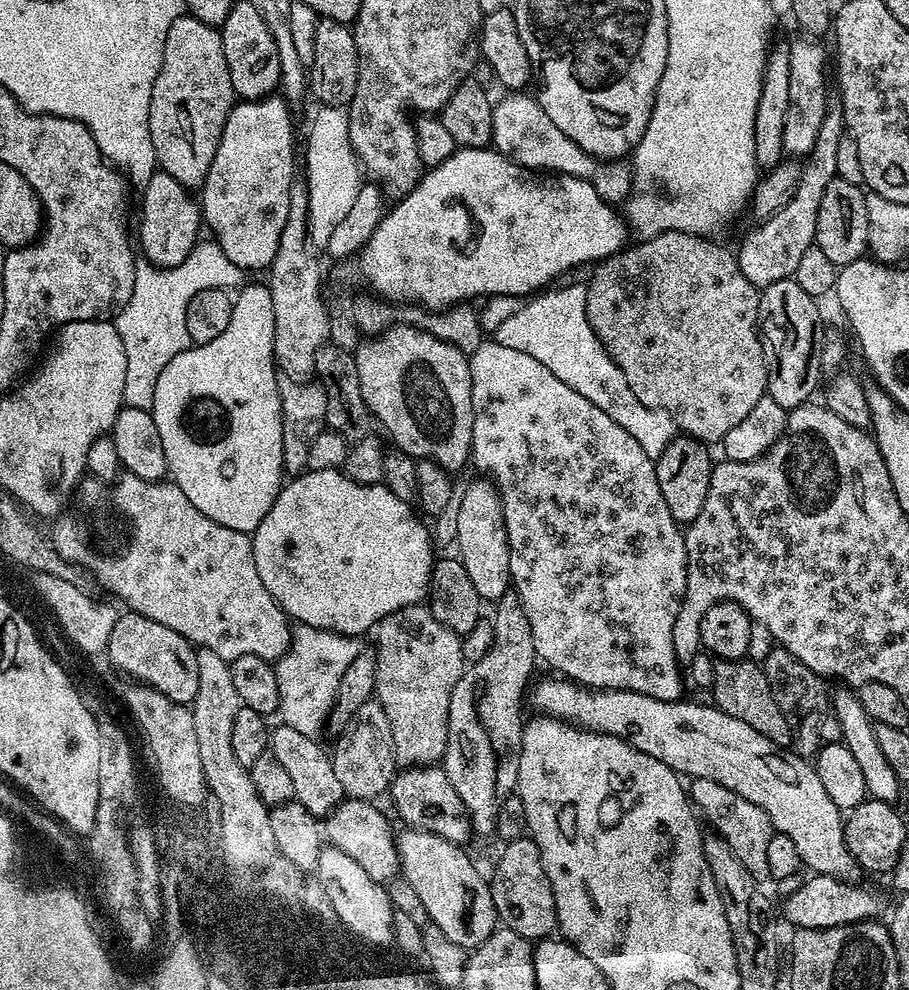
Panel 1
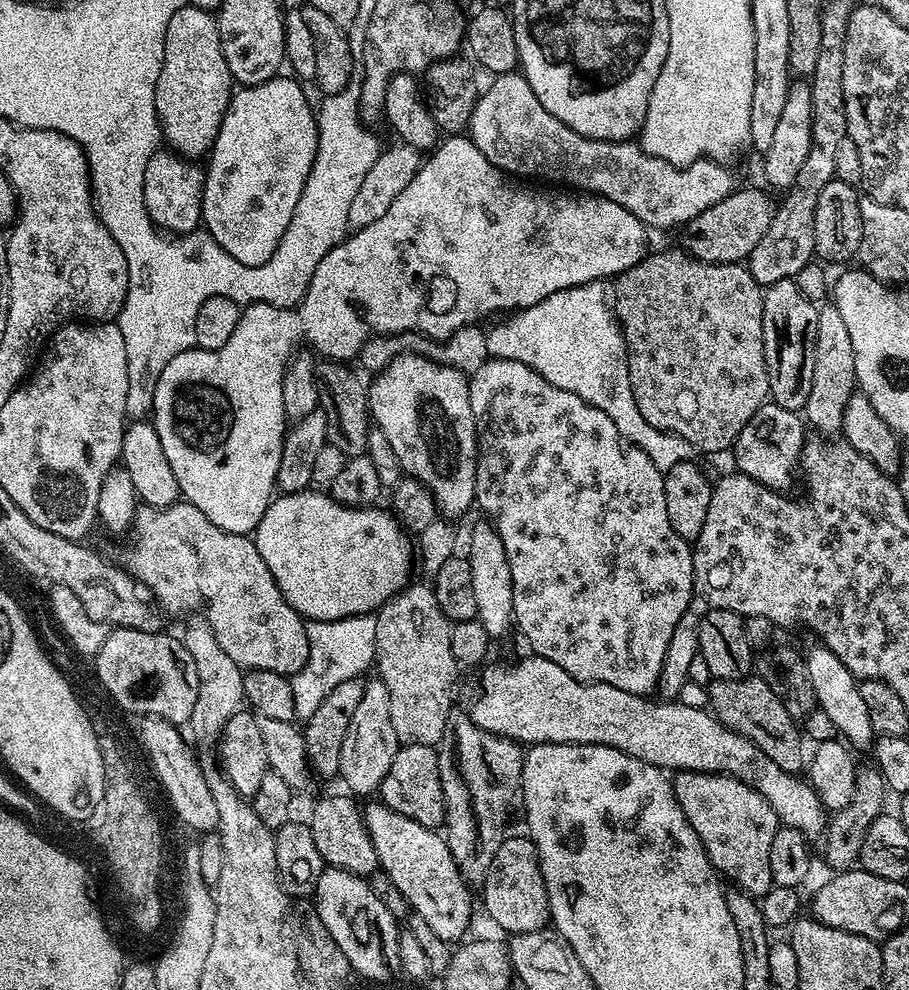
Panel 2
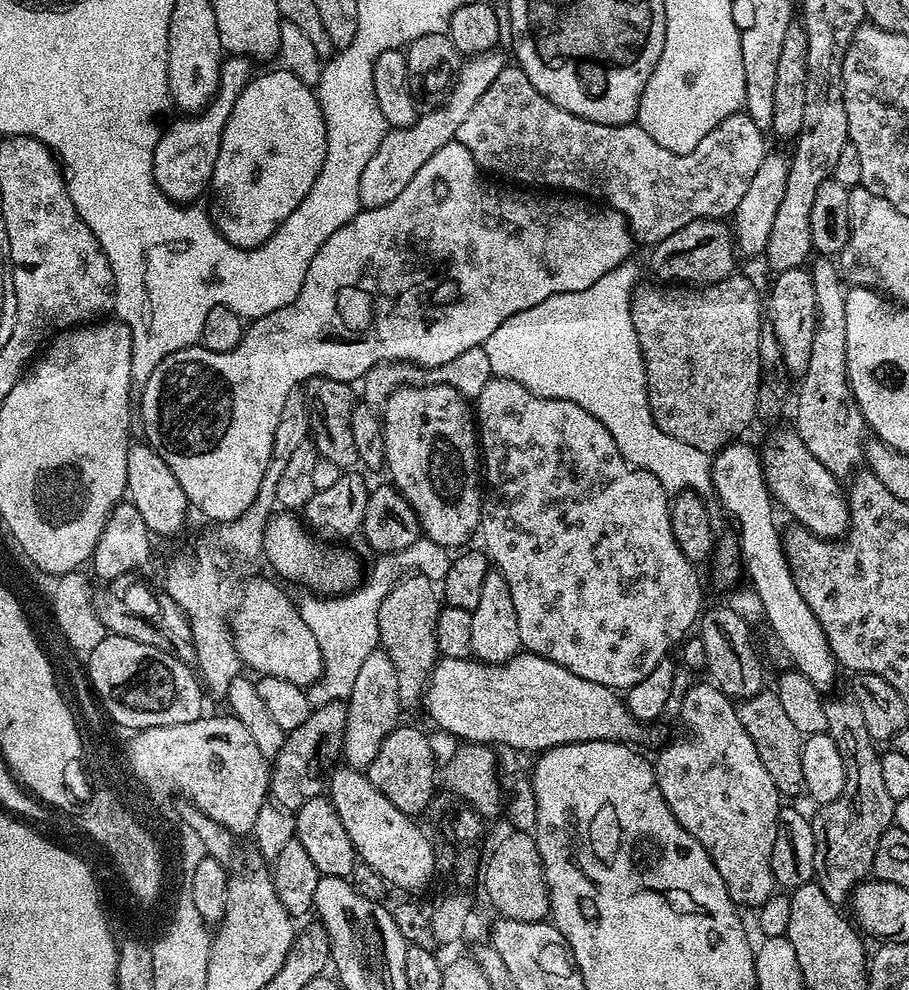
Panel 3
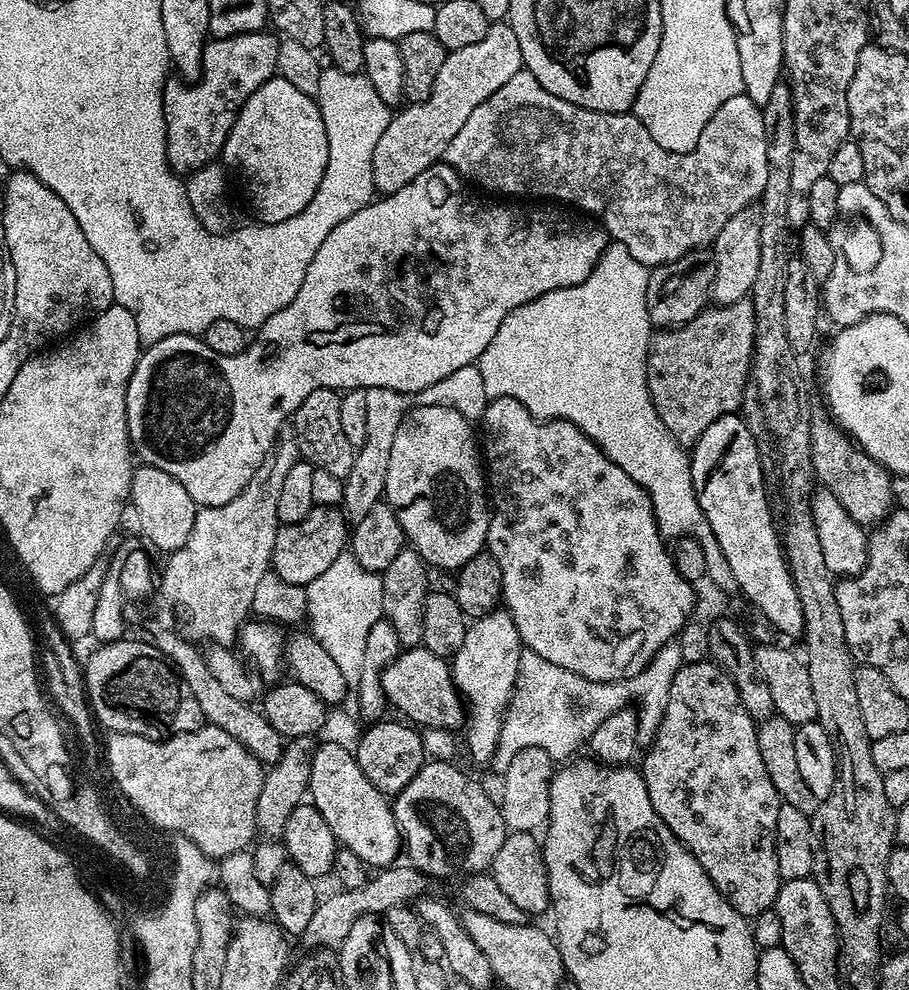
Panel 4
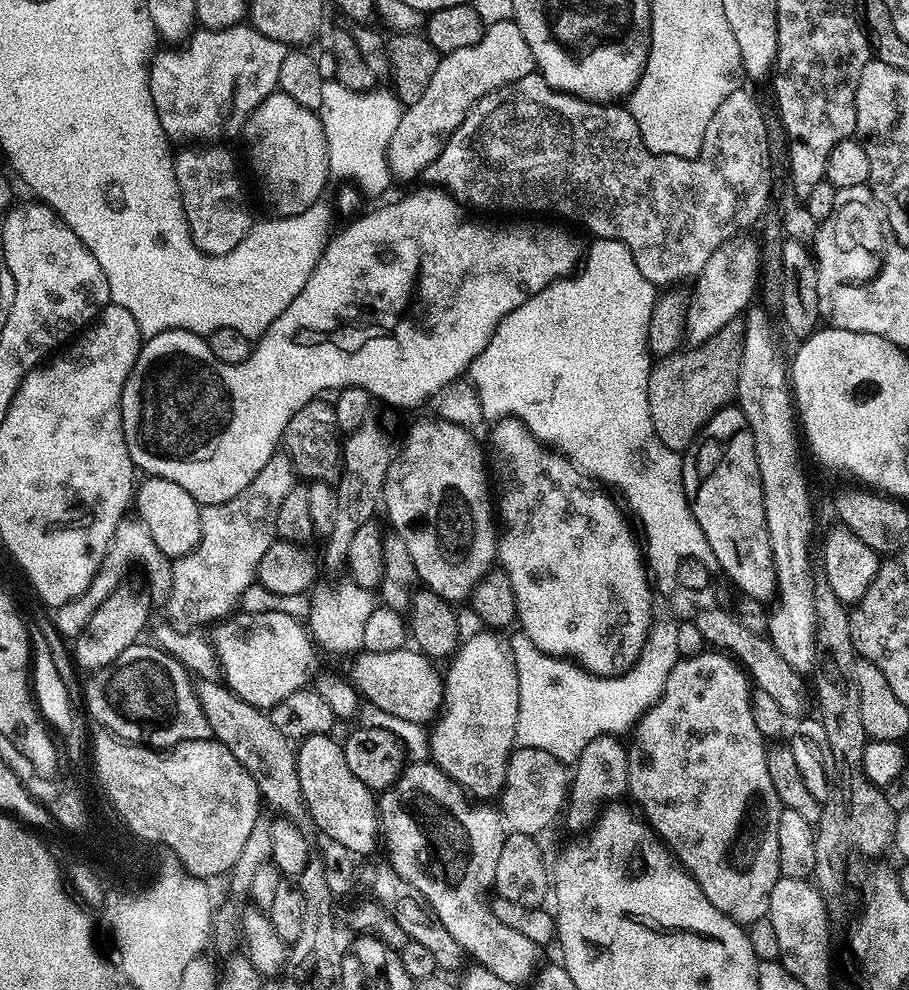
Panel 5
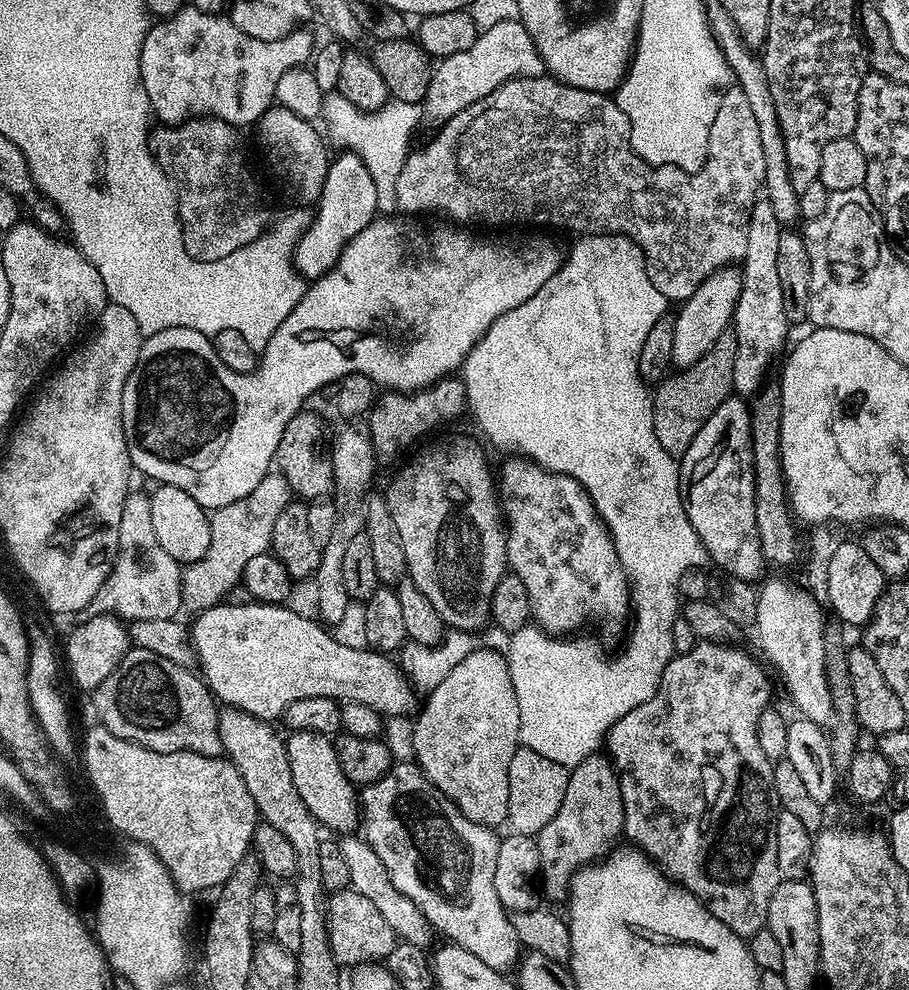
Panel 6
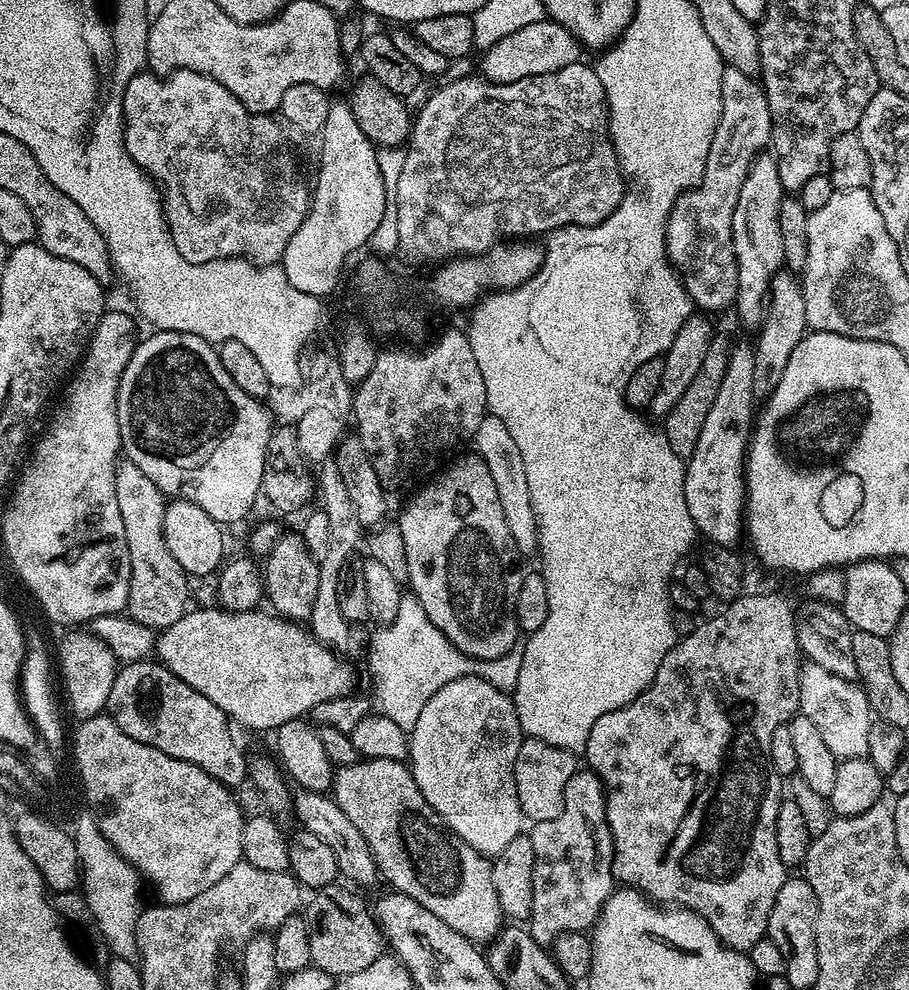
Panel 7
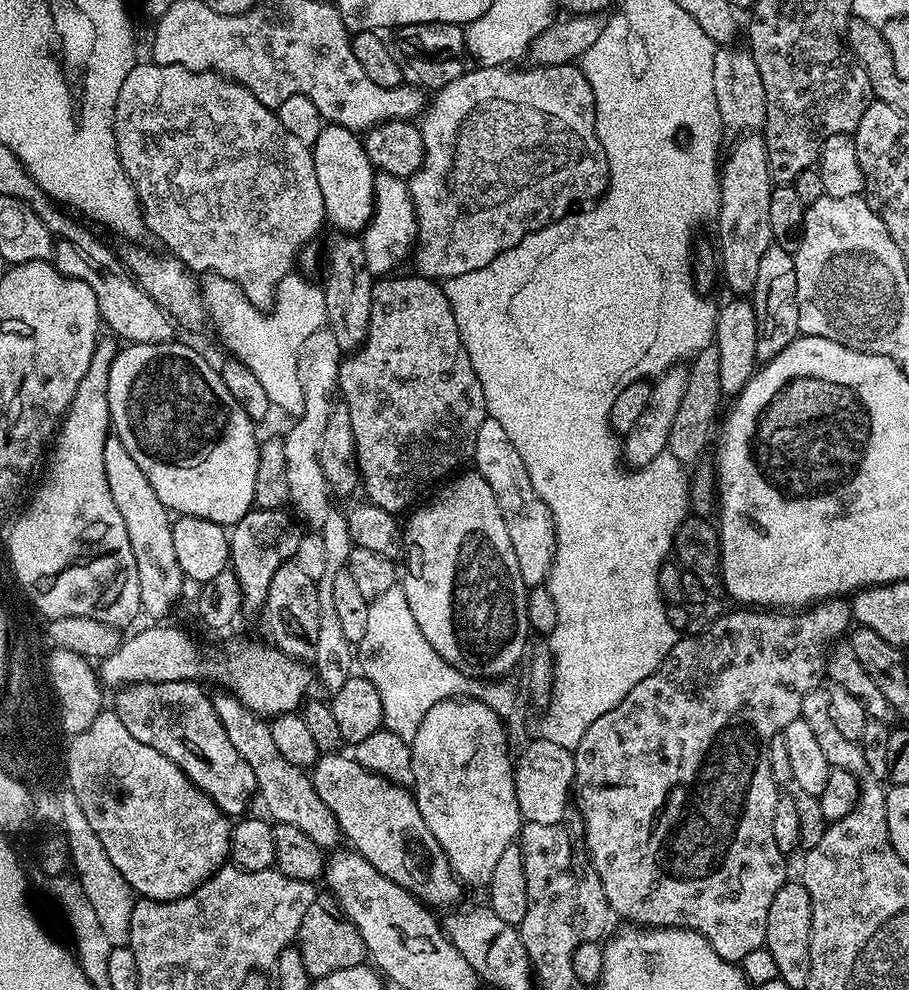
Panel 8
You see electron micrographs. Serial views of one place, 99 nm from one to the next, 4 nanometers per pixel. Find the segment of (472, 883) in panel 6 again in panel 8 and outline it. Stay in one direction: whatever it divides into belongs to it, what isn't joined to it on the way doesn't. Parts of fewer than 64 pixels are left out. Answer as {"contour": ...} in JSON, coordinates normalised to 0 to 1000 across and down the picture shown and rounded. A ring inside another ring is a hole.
{"contour":[[[356,762],[341,777],[343,796],[359,810],[359,818],[367,822],[377,847],[384,848],[386,856],[402,865],[421,885],[429,887],[438,895],[452,901],[468,914],[497,913],[506,905],[508,894],[497,881],[493,866],[473,847],[471,835],[460,818],[454,801],[448,795],[433,792],[420,784],[404,780],[383,762]]]}

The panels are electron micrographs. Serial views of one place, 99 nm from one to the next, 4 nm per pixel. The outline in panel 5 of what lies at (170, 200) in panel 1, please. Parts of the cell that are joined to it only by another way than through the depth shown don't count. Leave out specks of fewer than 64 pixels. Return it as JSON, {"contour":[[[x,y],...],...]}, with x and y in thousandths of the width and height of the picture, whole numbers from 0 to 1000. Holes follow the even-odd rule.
{"contour":[[[268,22],[253,26],[252,28],[226,28],[220,26],[197,46],[180,47],[185,48],[178,49],[179,47],[177,47],[175,52],[168,56],[164,64],[163,86],[165,87],[165,95],[169,99],[169,111],[174,115],[174,123],[178,127],[180,136],[188,139],[190,142],[202,141],[198,143],[209,143],[215,139],[238,139],[241,138],[238,136],[241,135],[242,129],[251,128],[263,130],[267,127],[273,121],[273,116],[275,116],[298,93],[305,92],[306,71],[310,71],[310,62],[314,61],[315,55],[319,51],[318,45],[311,44],[310,42],[301,42],[301,38],[293,38],[293,34],[288,34],[283,28],[278,28]]]}

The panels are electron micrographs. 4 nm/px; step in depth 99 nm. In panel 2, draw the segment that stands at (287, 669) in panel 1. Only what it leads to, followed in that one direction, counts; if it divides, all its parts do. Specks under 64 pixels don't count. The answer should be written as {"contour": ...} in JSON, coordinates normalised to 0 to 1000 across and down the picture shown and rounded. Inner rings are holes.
{"contour":[[[413,621],[386,622],[375,626],[341,626],[336,629],[337,648],[339,649],[339,664],[332,673],[332,677],[320,680],[321,697],[323,699],[323,717],[326,718],[326,727],[338,729],[354,713],[354,705],[372,693],[372,689],[381,689],[397,684],[400,678],[410,674],[414,666],[414,624]]]}

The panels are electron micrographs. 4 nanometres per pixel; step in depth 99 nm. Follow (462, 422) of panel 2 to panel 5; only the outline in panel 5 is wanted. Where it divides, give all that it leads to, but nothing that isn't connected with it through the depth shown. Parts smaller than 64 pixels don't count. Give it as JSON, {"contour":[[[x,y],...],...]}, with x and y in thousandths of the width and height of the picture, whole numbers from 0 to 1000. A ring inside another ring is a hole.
{"contour":[[[483,422],[475,424],[462,424],[449,436],[444,444],[444,454],[432,460],[431,469],[427,472],[427,478],[422,484],[422,499],[420,502],[421,516],[427,516],[427,525],[431,528],[430,536],[440,541],[443,557],[447,562],[455,568],[459,587],[468,595],[493,607],[495,611],[502,612],[505,606],[514,607],[523,599],[525,590],[542,577],[548,566],[548,525],[543,520],[543,497],[539,492],[539,473],[535,468],[535,457],[528,454],[528,448],[523,444],[520,437],[506,429],[496,428]]]}

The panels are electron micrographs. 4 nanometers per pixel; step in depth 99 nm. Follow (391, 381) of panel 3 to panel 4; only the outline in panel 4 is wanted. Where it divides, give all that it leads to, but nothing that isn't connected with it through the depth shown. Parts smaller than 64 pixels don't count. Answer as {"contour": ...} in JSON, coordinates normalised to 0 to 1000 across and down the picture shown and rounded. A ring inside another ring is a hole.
{"contour":[[[514,368],[499,378],[486,382],[485,386],[480,386],[476,390],[469,390],[469,393],[455,396],[442,396],[438,394],[425,394],[424,392],[403,392],[403,446],[398,453],[392,454],[392,466],[389,471],[385,471],[385,479],[378,487],[378,507],[377,516],[384,526],[391,527],[403,523],[403,519],[419,508],[422,492],[425,491],[425,471],[429,471],[429,455],[433,451],[433,438],[438,438],[438,430],[441,424],[453,415],[454,412],[462,410],[490,409],[492,412],[504,414],[517,426],[527,425],[534,414],[537,412],[539,401],[535,398],[535,390],[530,383],[530,376],[527,369]]]}

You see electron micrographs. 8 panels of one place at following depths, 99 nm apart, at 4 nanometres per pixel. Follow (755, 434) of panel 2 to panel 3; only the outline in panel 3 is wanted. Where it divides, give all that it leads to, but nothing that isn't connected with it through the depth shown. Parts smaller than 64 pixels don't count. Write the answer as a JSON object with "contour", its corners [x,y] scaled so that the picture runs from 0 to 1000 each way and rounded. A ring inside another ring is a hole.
{"contour":[[[870,431],[858,432],[845,440],[838,452],[840,467],[840,485],[855,510],[858,509],[872,521],[875,528],[888,537],[893,537],[904,545],[923,546],[932,538],[937,528],[933,518],[933,502],[925,486],[891,455],[887,455],[887,446]]]}

